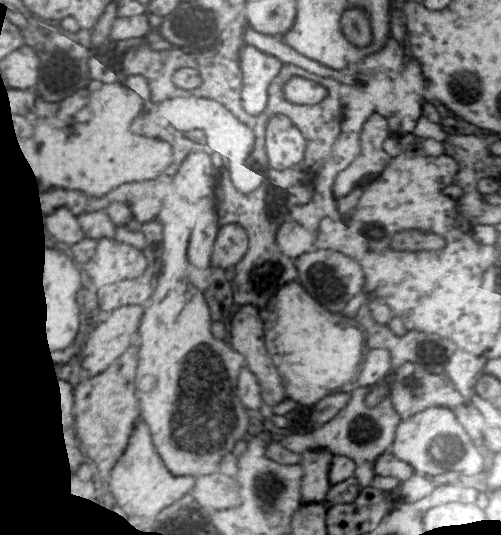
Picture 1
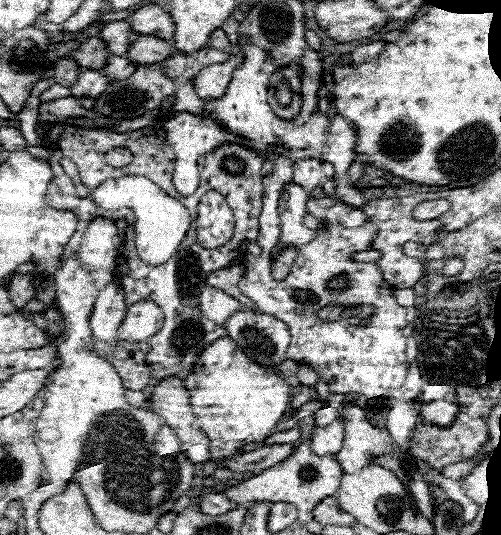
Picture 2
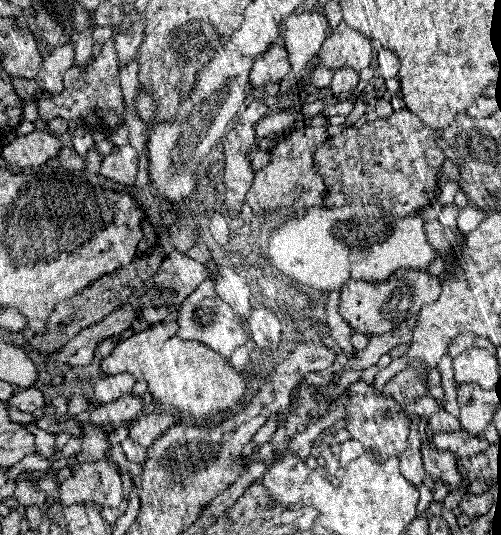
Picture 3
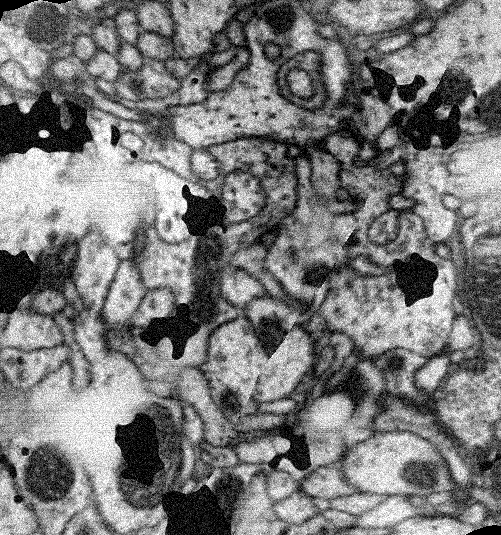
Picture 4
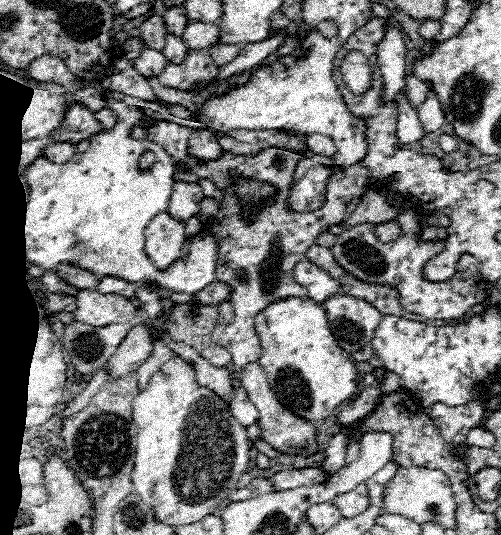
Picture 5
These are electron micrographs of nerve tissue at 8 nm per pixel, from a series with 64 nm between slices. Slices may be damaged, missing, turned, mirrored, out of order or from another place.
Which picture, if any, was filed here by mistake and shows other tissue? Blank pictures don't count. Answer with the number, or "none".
3

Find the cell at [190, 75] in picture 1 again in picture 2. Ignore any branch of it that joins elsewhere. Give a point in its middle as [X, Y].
[118, 157]

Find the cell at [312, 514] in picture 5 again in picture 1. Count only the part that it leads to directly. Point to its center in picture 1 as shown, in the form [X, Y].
[341, 469]

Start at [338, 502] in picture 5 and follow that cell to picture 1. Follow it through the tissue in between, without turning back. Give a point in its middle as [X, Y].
[385, 464]

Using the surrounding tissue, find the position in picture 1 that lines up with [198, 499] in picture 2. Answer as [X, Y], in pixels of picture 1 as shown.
[259, 446]

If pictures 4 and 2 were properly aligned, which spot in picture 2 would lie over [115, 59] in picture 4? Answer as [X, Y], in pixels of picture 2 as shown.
[104, 78]

